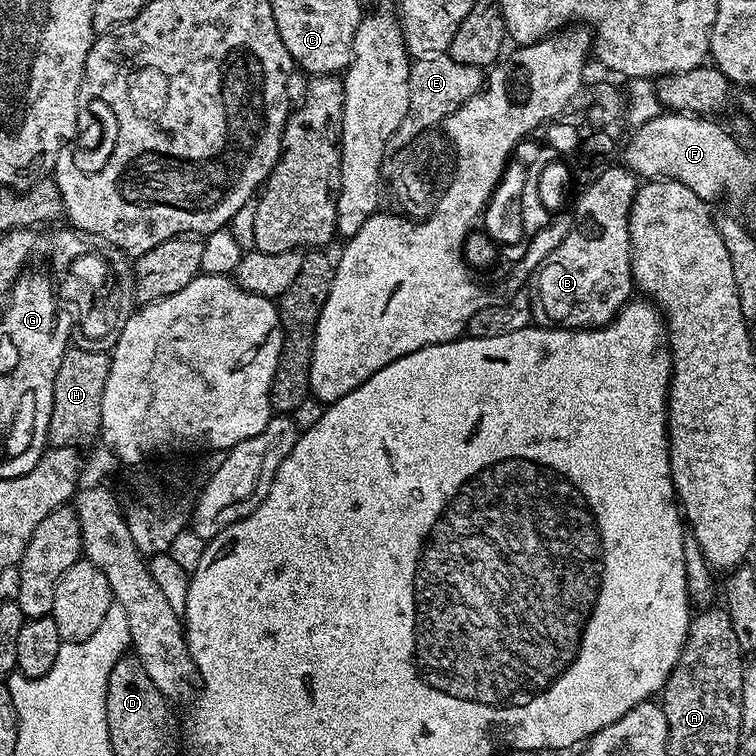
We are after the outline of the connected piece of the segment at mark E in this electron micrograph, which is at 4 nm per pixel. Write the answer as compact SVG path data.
M431 52L428 56L418 56L412 60L410 70L410 115L402 120L398 126L399 132L404 132L404 138L412 138L414 134L420 136L427 133L429 124L434 120L440 121L454 110L458 110L481 91L486 79L485 73L474 66L466 66L462 62L454 62L454 58L447 52Z

